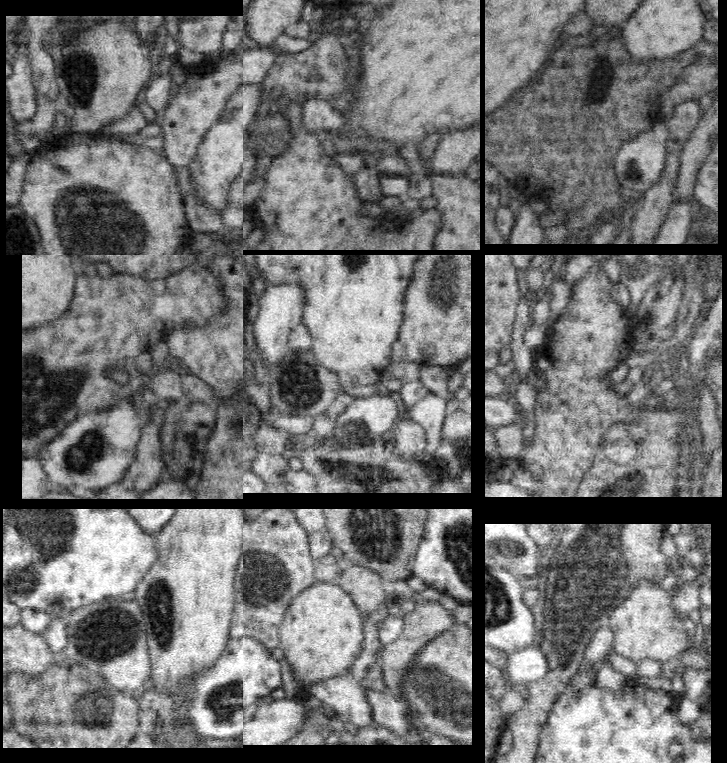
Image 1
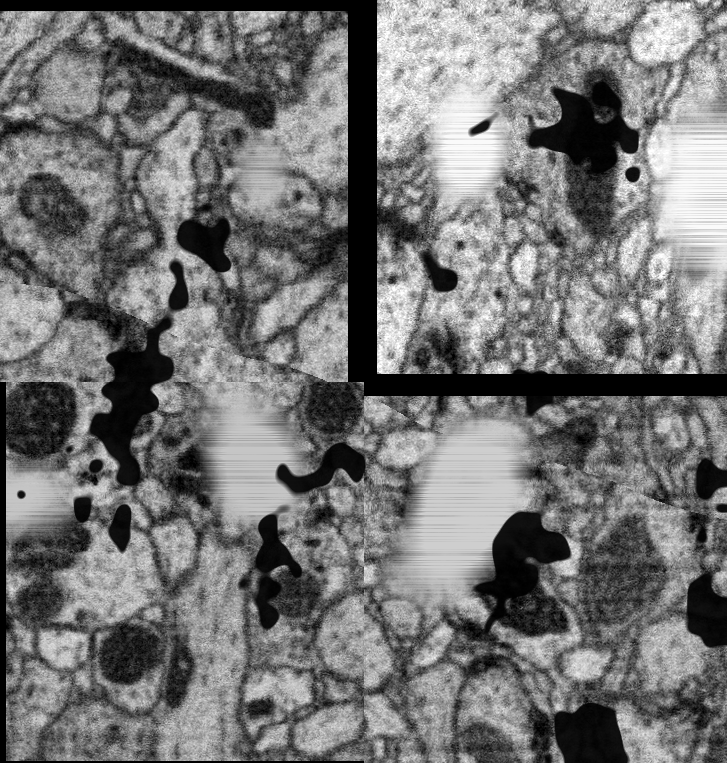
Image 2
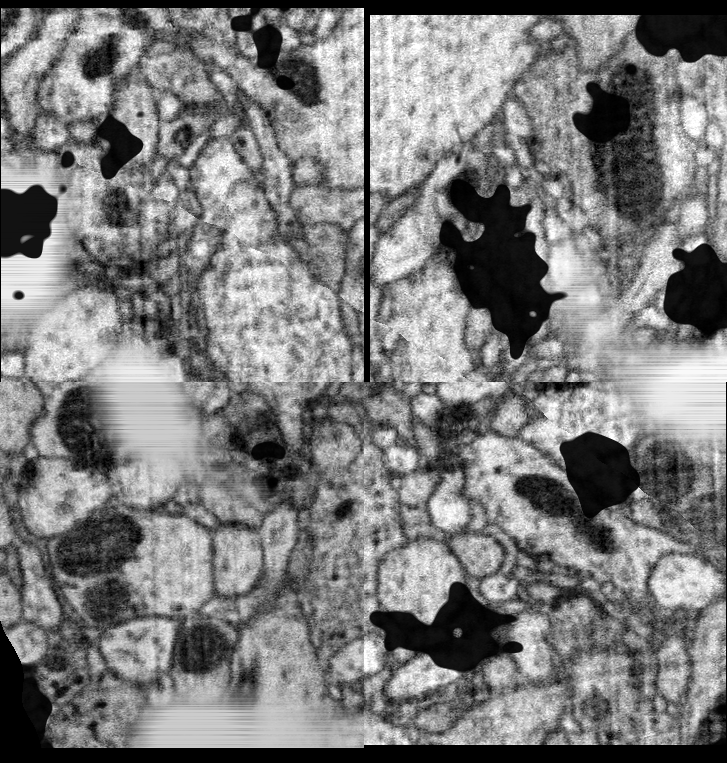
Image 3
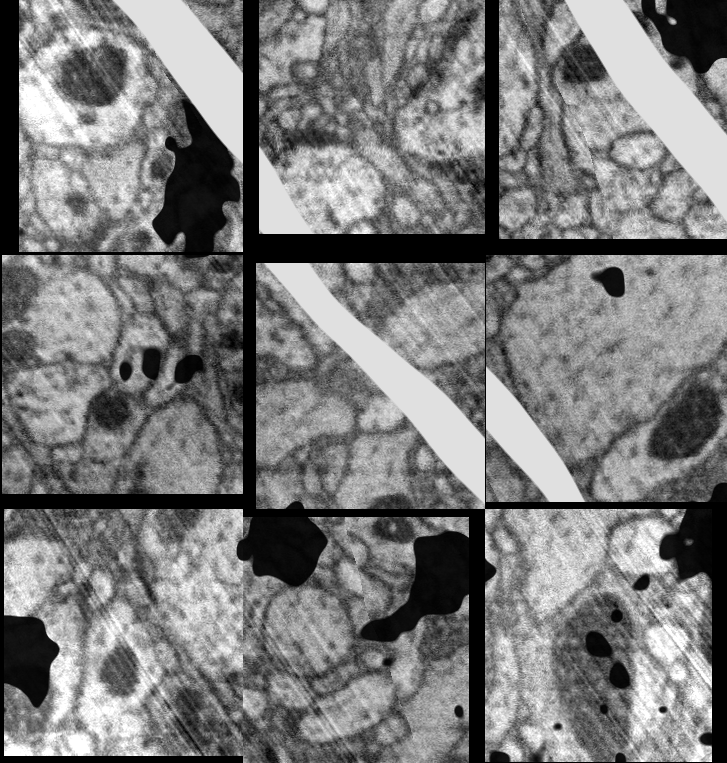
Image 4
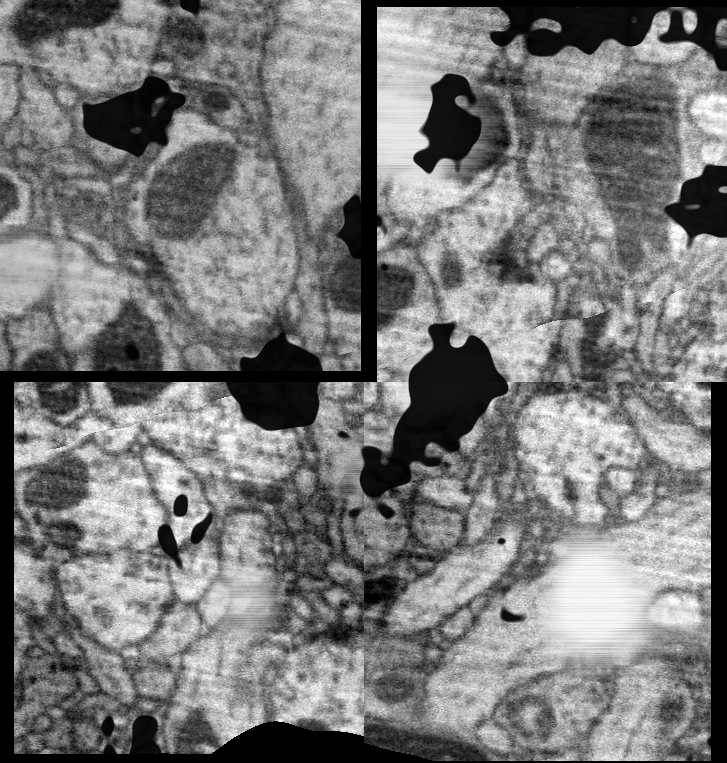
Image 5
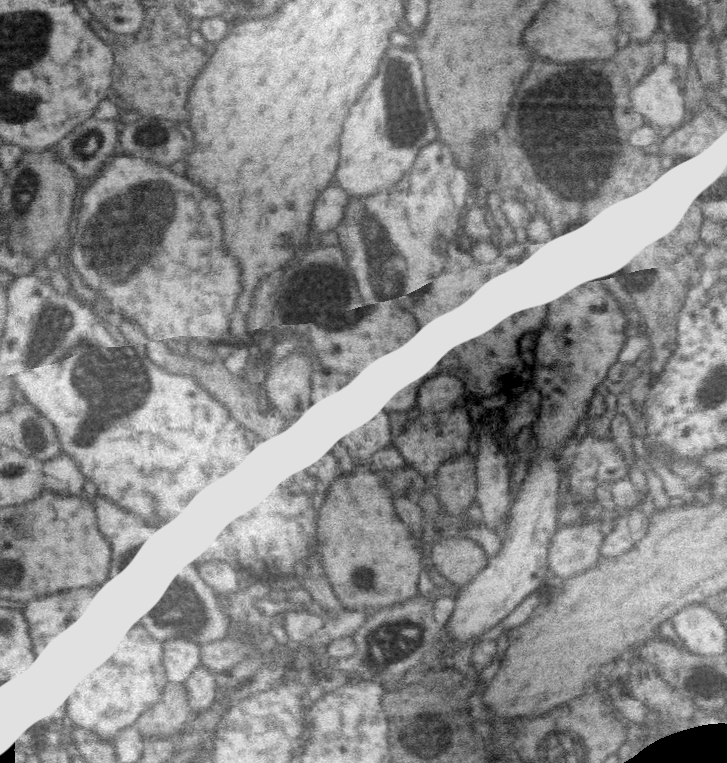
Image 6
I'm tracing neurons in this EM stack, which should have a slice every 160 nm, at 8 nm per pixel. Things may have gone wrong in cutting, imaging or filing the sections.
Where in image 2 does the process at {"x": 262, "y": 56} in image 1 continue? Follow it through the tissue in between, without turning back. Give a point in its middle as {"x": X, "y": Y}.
{"x": 136, "y": 133}

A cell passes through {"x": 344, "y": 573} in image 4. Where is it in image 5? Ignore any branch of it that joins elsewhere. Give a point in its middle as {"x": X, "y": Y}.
{"x": 451, "y": 491}

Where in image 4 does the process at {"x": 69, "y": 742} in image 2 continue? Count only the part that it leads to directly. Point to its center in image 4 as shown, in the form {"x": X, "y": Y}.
{"x": 94, "y": 481}

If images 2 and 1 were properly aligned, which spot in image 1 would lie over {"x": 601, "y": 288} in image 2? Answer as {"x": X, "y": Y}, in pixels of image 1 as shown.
{"x": 600, "y": 289}

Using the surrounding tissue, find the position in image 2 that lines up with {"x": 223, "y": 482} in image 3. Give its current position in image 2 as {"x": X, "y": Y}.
{"x": 168, "y": 494}

